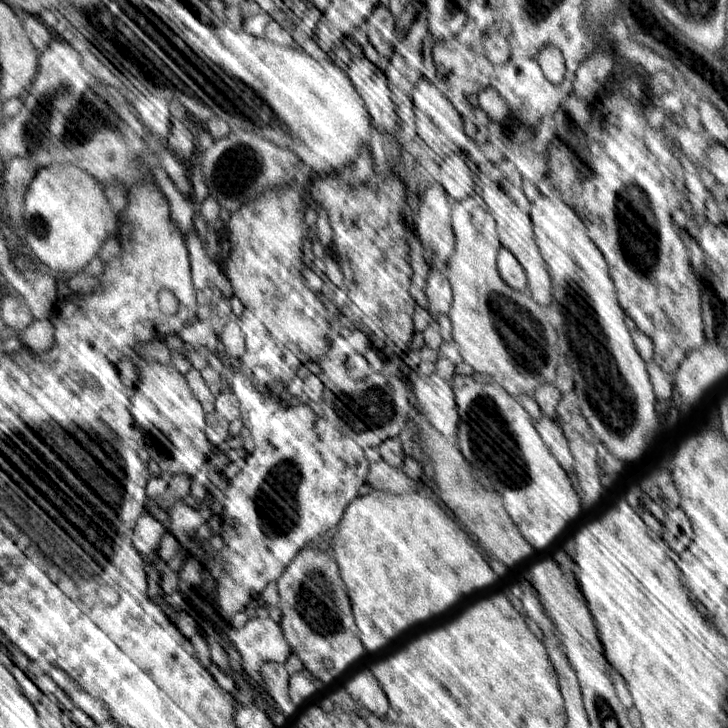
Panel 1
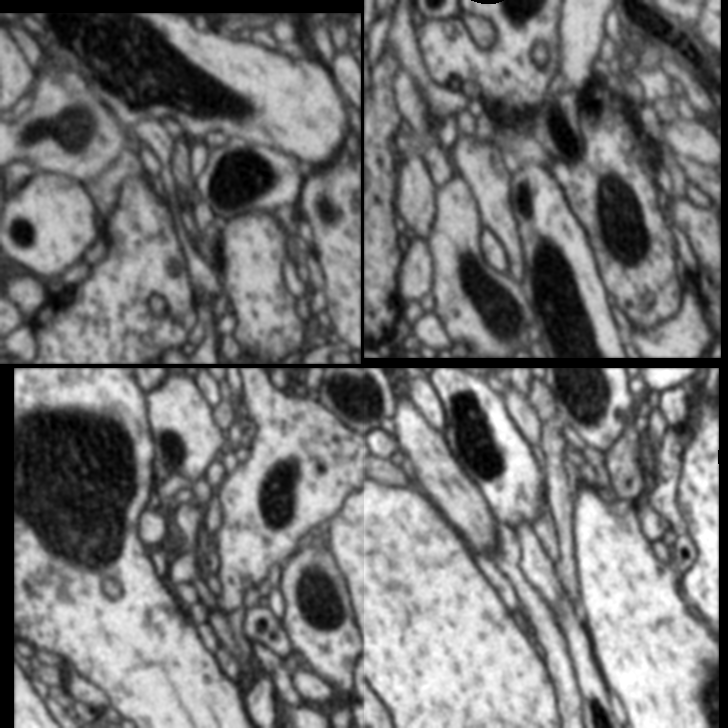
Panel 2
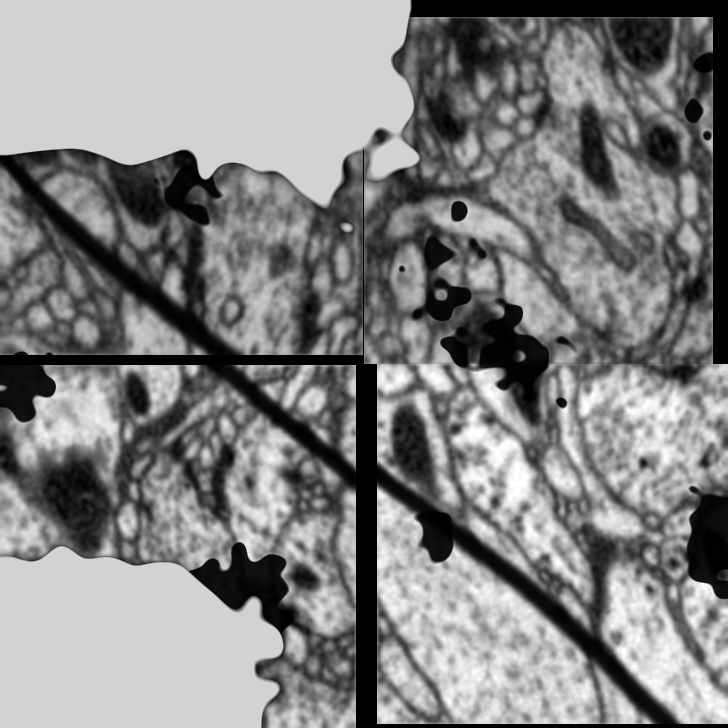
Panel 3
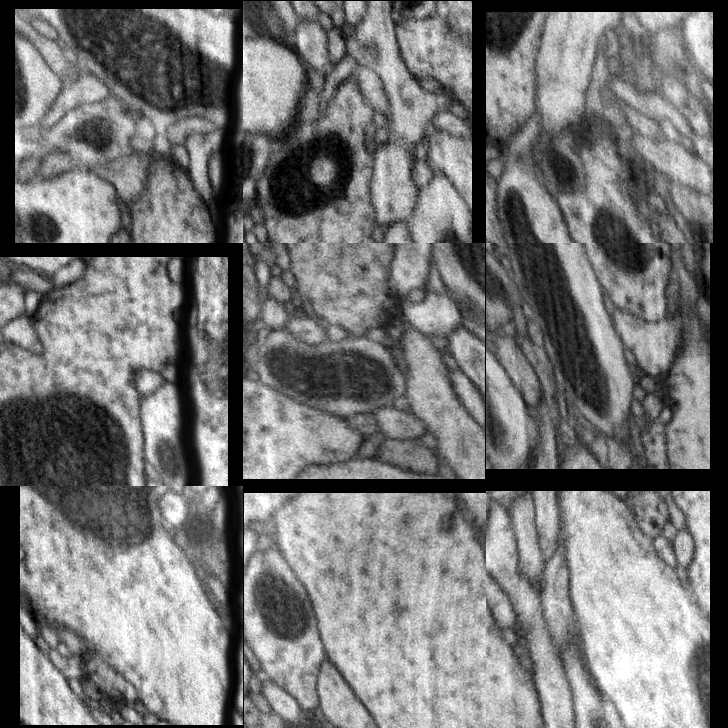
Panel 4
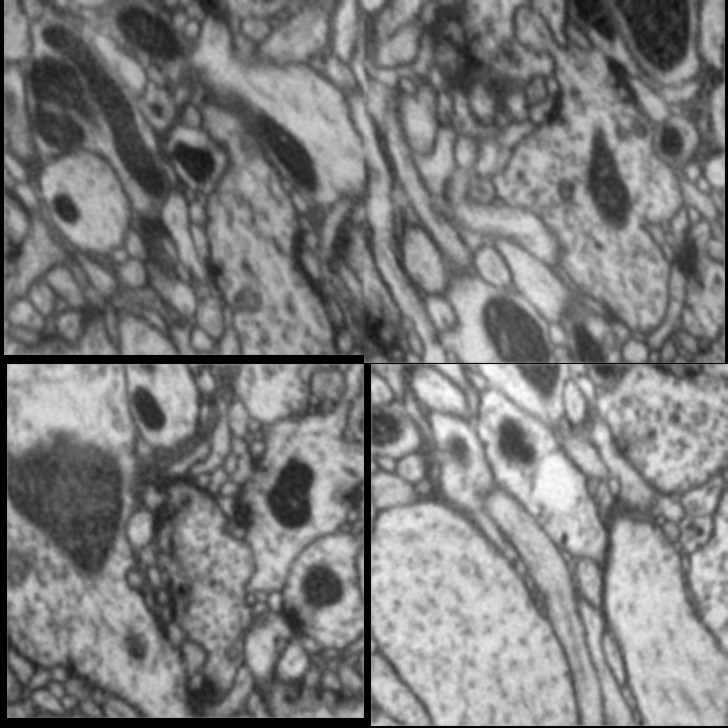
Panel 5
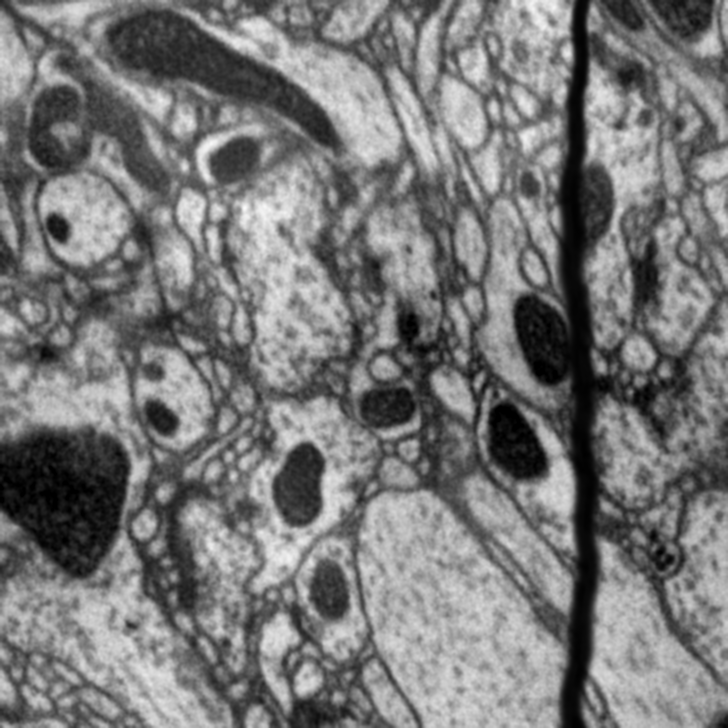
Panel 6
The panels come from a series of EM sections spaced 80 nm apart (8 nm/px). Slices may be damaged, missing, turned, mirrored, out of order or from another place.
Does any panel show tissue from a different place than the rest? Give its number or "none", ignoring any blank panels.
none

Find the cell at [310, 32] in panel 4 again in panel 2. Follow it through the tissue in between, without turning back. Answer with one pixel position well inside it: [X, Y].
[351, 81]

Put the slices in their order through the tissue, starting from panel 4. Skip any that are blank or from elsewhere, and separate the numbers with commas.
4, 2, 1, 6, 5, 3

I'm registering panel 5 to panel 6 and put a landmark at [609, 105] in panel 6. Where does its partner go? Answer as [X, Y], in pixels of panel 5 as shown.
[601, 117]

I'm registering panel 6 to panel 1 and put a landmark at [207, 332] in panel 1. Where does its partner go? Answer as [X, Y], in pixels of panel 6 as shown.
[215, 318]

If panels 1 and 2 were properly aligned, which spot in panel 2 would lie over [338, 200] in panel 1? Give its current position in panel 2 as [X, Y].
[328, 206]

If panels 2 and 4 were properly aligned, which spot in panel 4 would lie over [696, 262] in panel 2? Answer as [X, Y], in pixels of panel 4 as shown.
[691, 268]

